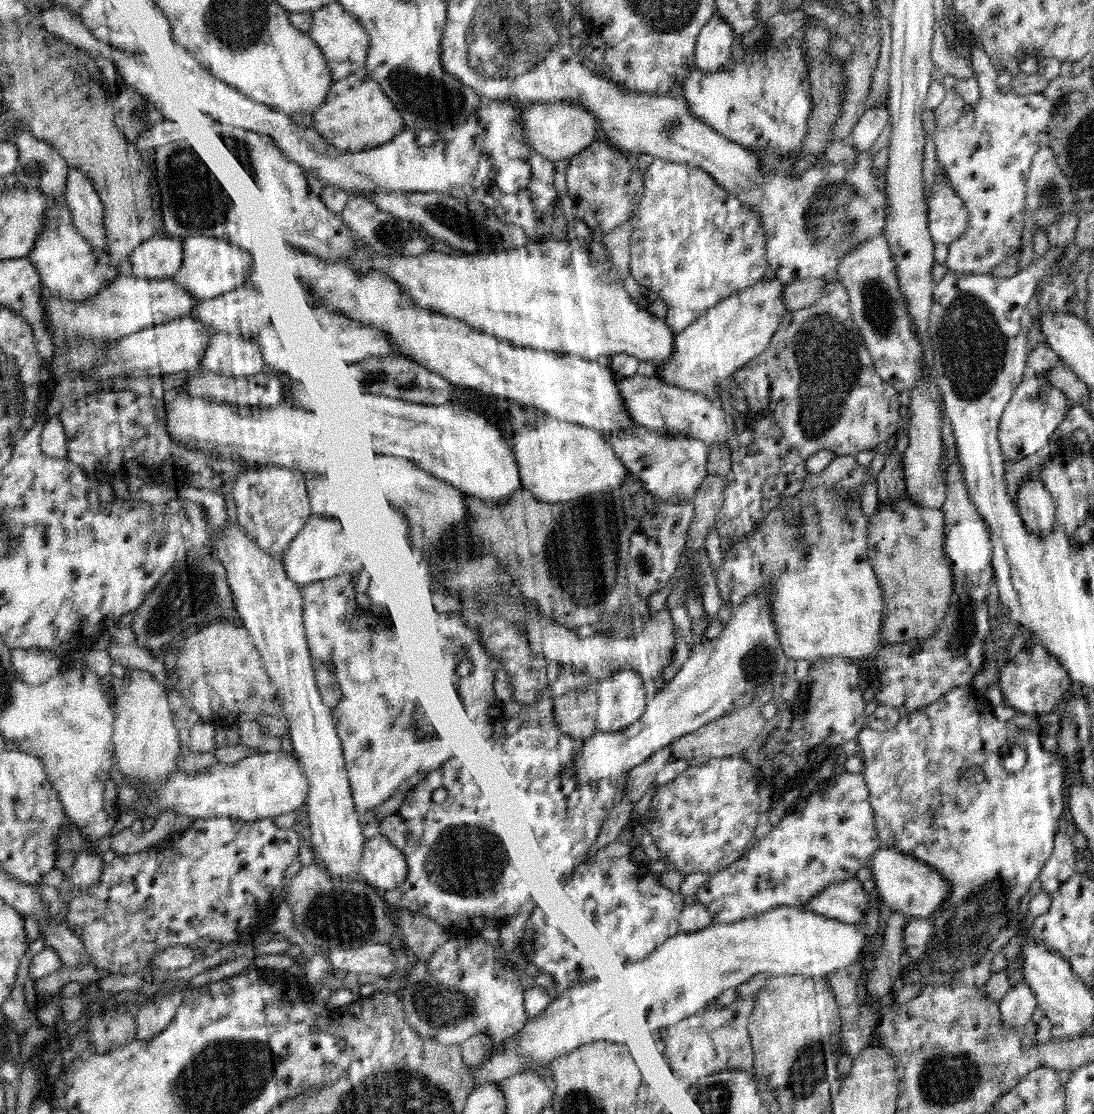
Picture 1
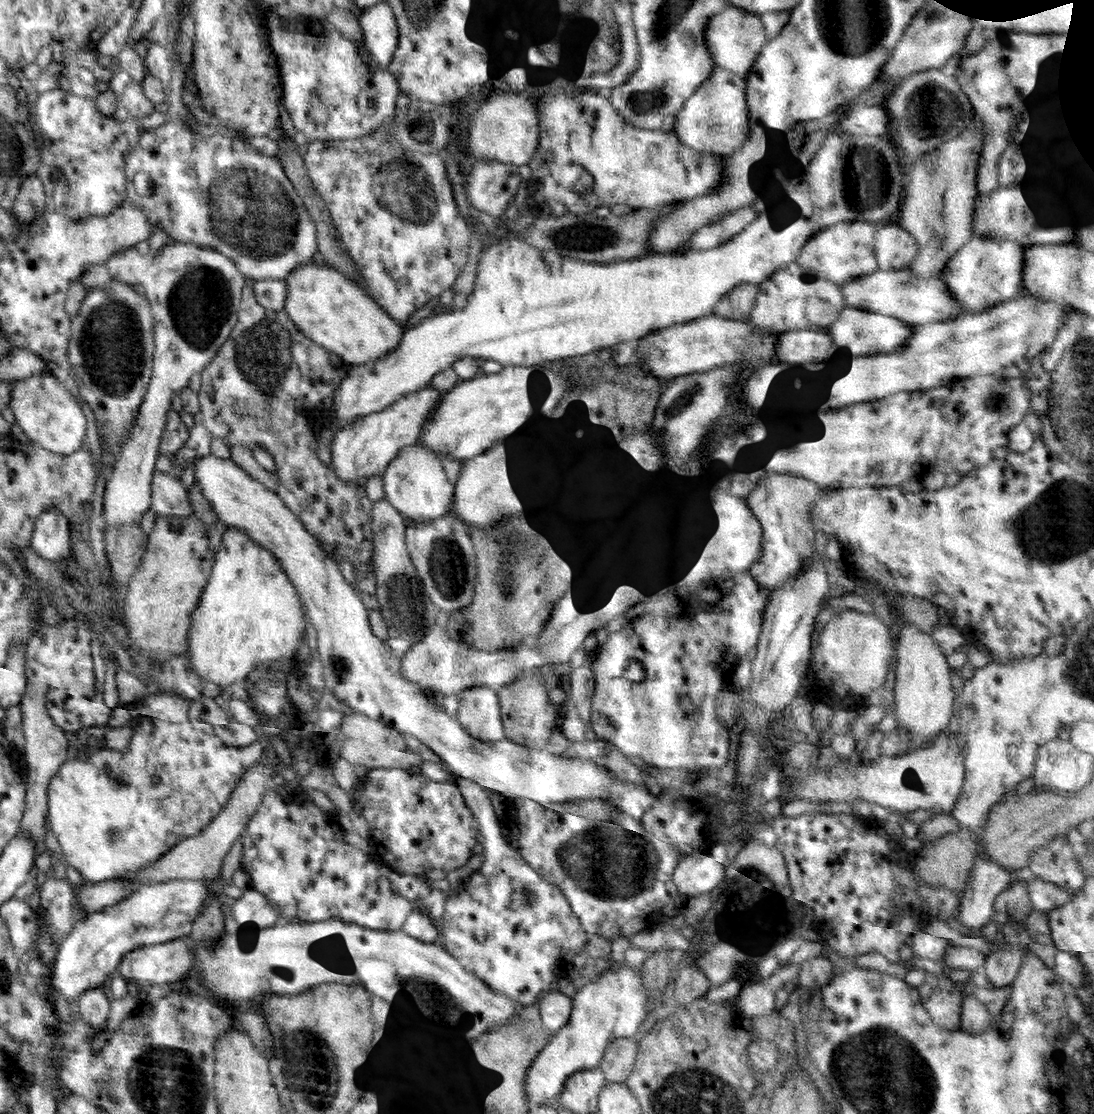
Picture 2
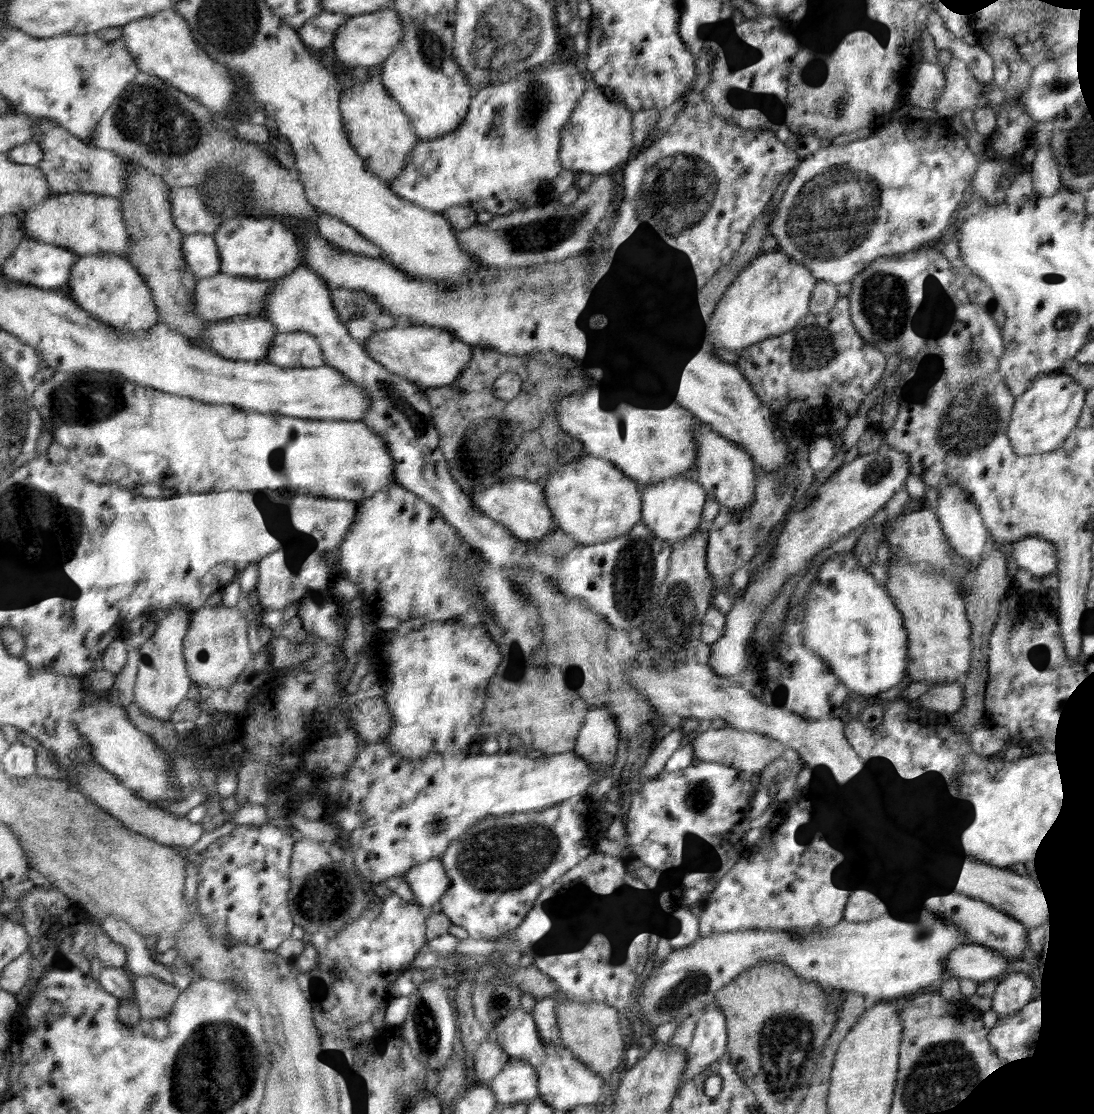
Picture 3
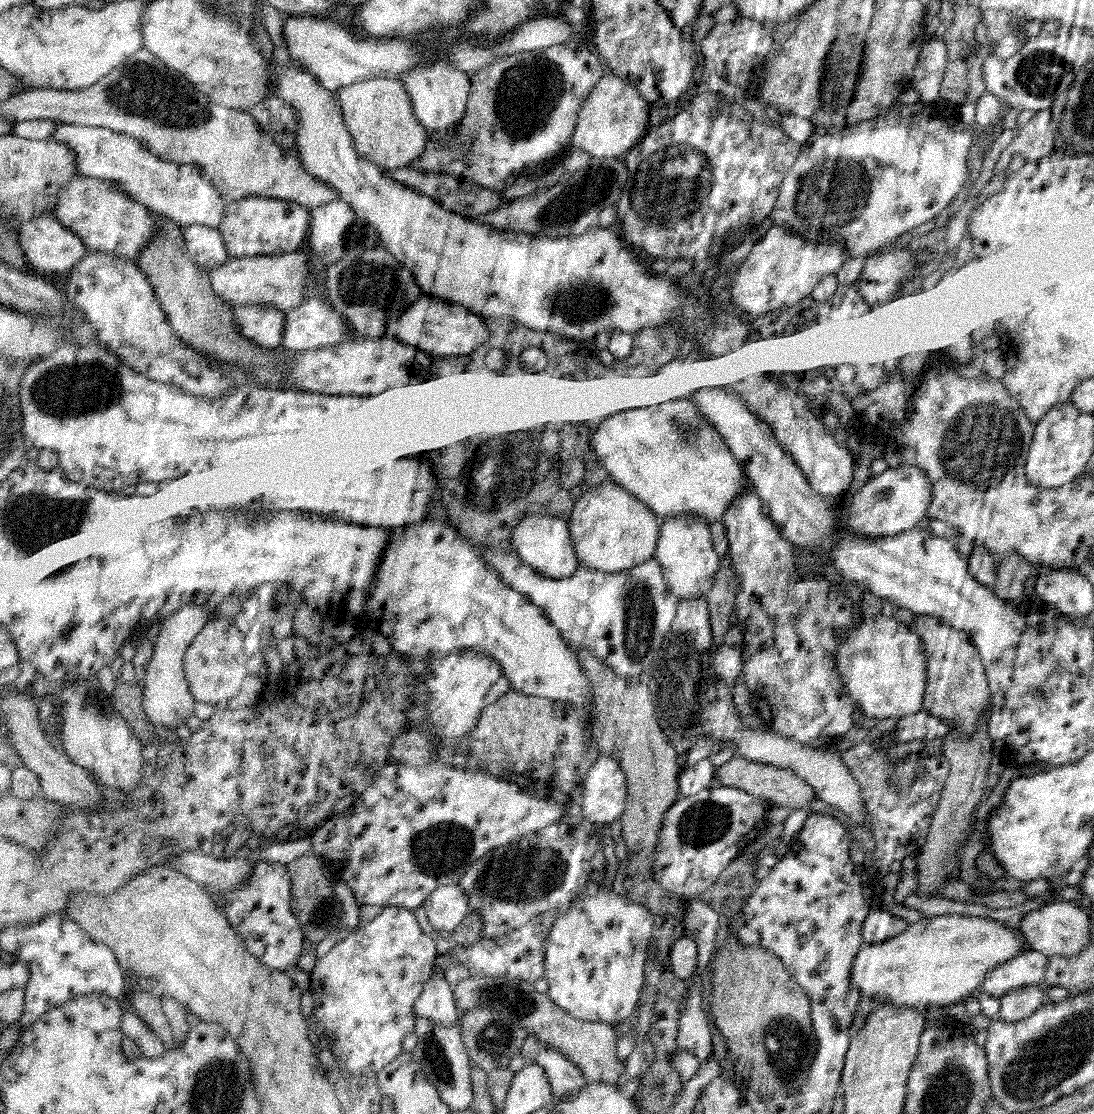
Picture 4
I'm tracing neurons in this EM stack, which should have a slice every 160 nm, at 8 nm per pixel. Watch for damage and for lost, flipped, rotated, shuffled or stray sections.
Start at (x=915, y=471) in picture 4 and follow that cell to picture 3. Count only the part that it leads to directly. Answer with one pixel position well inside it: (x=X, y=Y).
(x=853, y=495)

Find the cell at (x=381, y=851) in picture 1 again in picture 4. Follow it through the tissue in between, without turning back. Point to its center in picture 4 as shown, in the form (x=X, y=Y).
(x=445, y=908)

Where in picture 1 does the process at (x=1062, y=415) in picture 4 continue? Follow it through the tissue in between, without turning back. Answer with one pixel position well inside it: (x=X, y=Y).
(x=1035, y=408)

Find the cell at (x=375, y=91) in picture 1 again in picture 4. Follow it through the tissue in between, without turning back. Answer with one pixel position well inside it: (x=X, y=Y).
(x=377, y=113)

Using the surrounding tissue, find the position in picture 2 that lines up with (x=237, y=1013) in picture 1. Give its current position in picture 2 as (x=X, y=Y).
(x=858, y=1011)

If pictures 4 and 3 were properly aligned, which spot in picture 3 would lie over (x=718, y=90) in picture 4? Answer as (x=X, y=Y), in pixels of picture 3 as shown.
(x=720, y=99)

